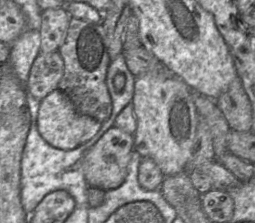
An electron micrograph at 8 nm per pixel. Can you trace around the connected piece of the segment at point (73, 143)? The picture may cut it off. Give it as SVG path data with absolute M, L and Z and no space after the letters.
M55 89L40 101L37 129L51 146L73 150L97 134L101 123L79 113L70 98Z

